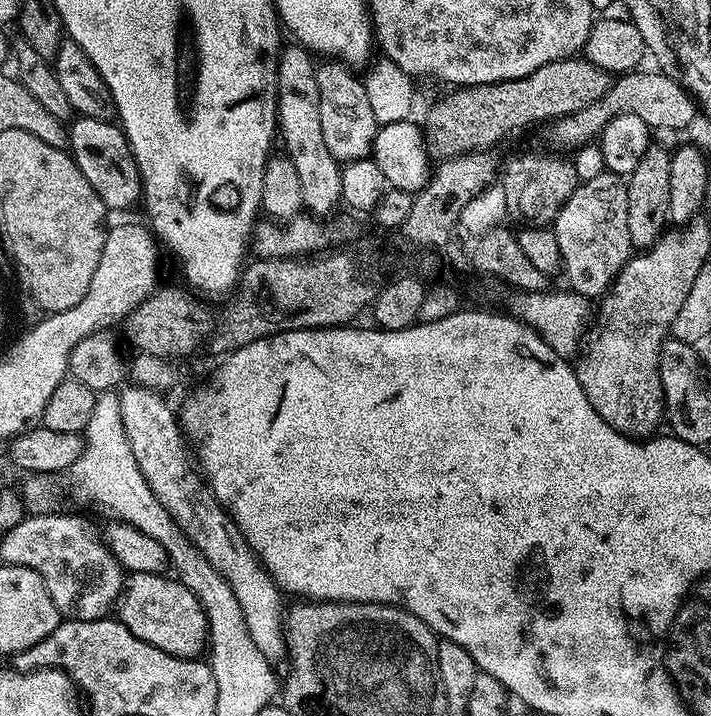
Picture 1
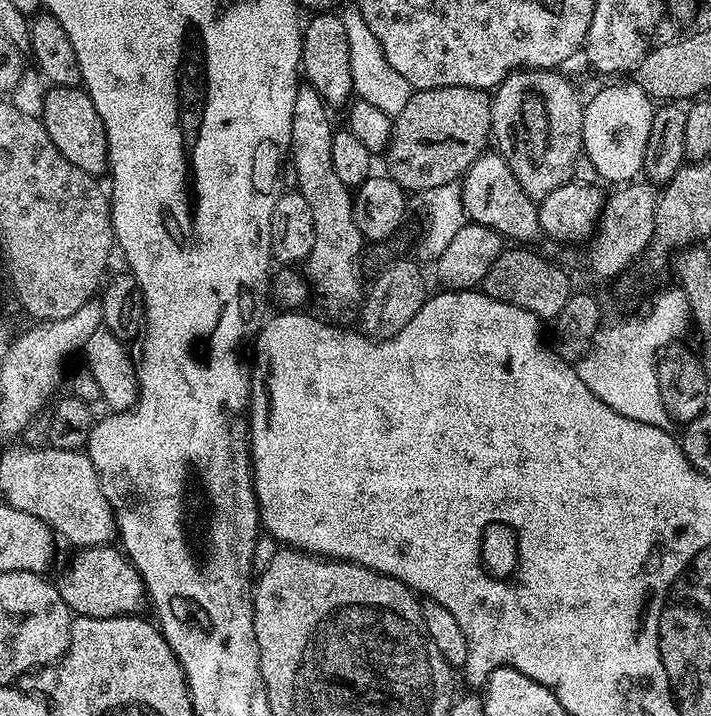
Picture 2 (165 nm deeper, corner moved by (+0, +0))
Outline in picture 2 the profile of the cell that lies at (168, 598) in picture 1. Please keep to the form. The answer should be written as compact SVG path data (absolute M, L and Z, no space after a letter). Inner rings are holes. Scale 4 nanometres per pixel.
M99 544L96 548L81 548L75 554L68 572L58 579L62 598L72 613L86 618L114 618L145 611L146 593L142 578L119 547Z

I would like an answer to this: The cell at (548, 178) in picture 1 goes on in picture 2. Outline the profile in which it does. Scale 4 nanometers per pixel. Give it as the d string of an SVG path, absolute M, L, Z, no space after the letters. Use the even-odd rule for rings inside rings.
M521 68L496 85L492 96L491 139L514 170L518 186L537 202L573 179L574 162L584 146L584 104L562 73L551 68Z

